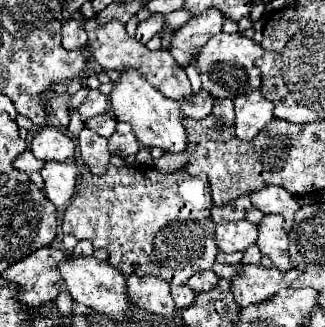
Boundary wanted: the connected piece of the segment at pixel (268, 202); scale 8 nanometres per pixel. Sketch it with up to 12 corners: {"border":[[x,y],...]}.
{"border":[[270,185],[250,193],[250,201],[266,215],[280,213],[284,229],[300,205],[284,187]]}

